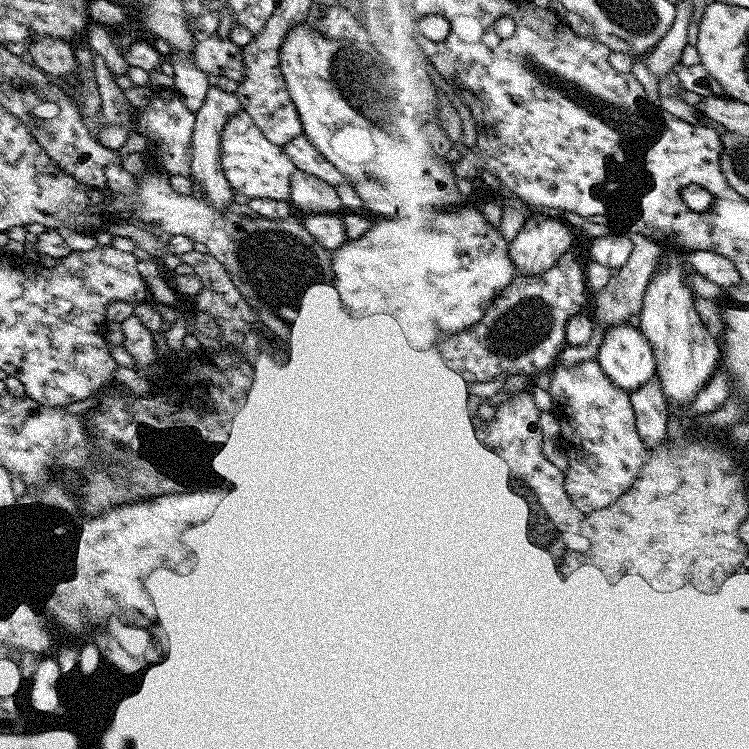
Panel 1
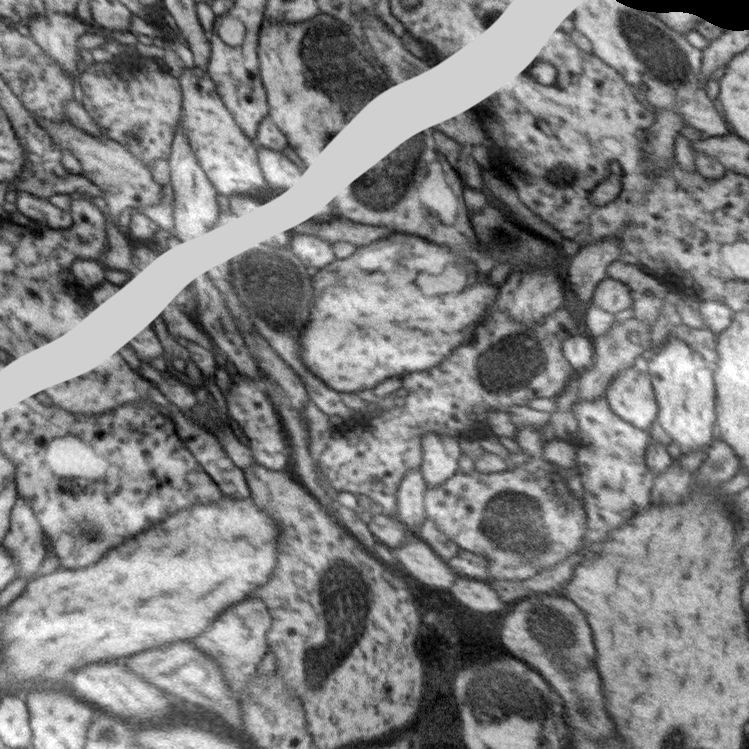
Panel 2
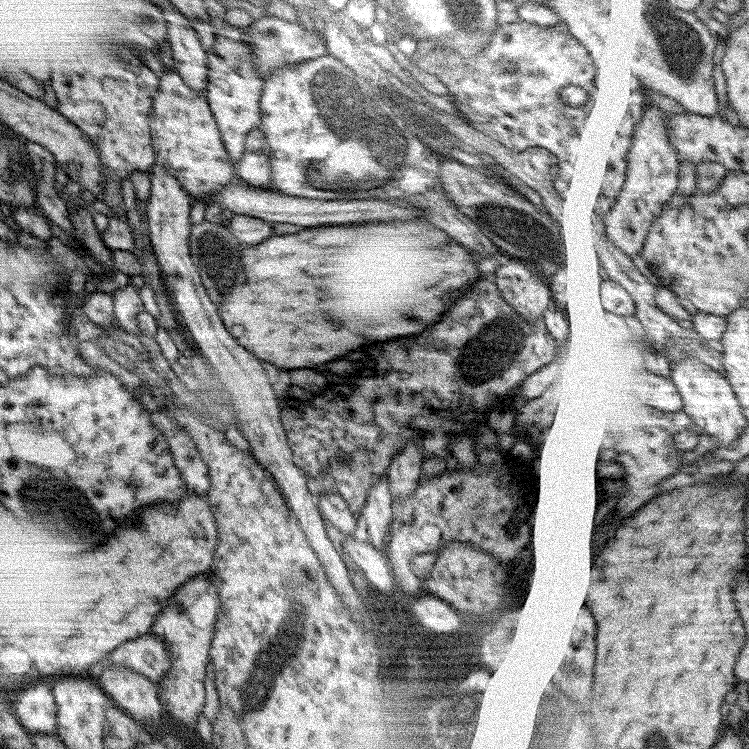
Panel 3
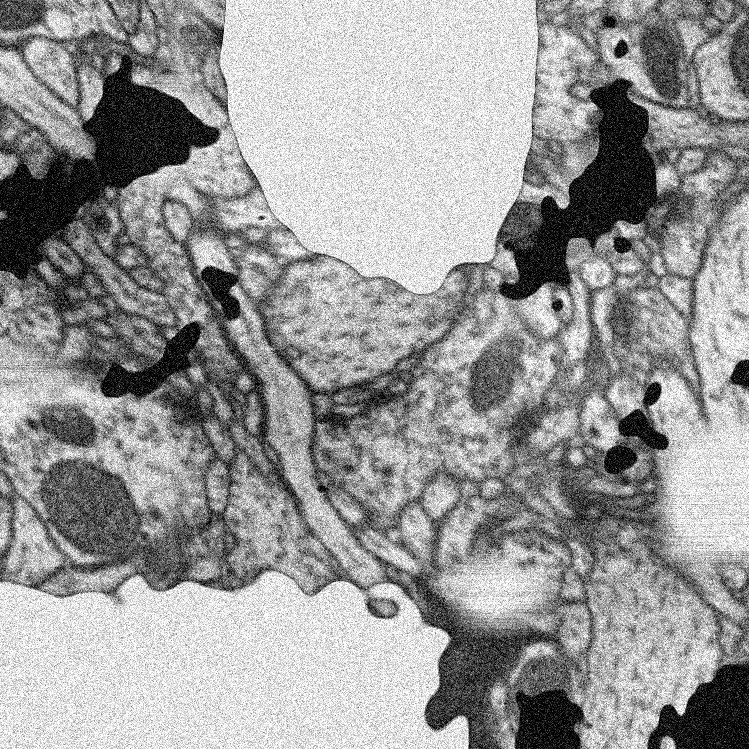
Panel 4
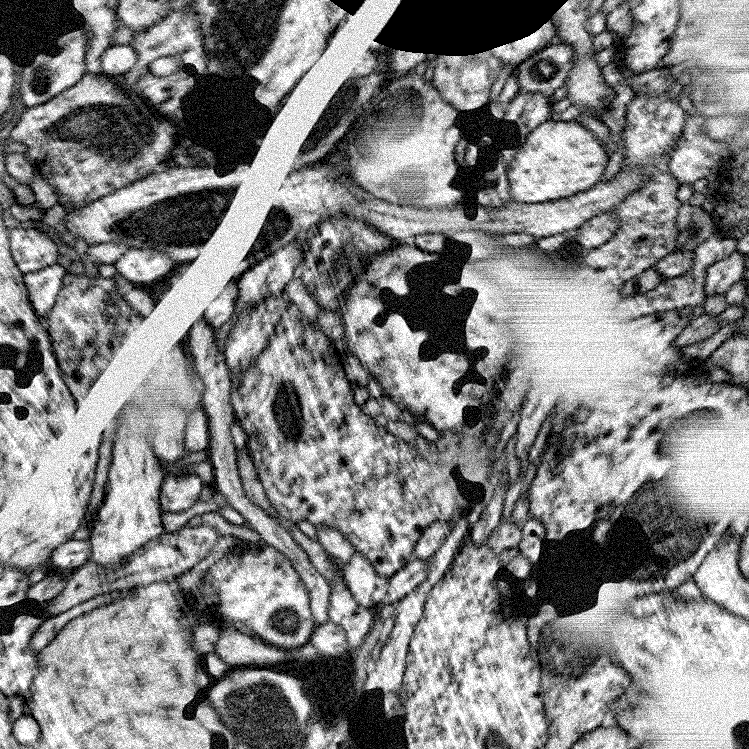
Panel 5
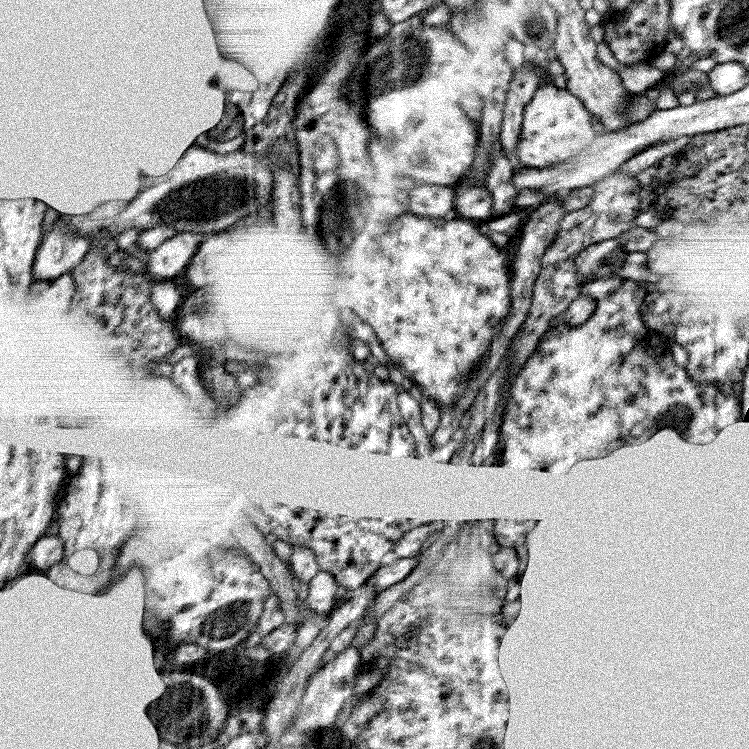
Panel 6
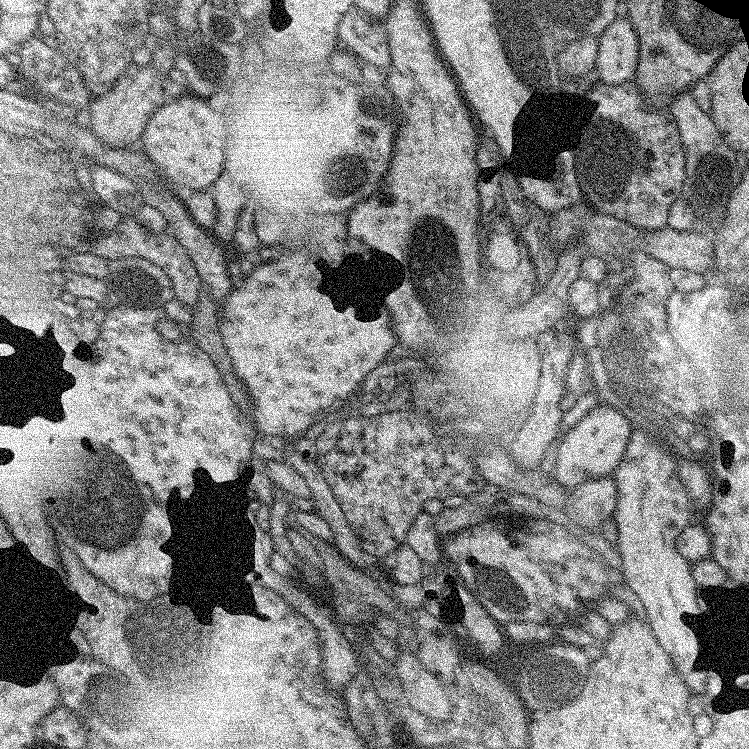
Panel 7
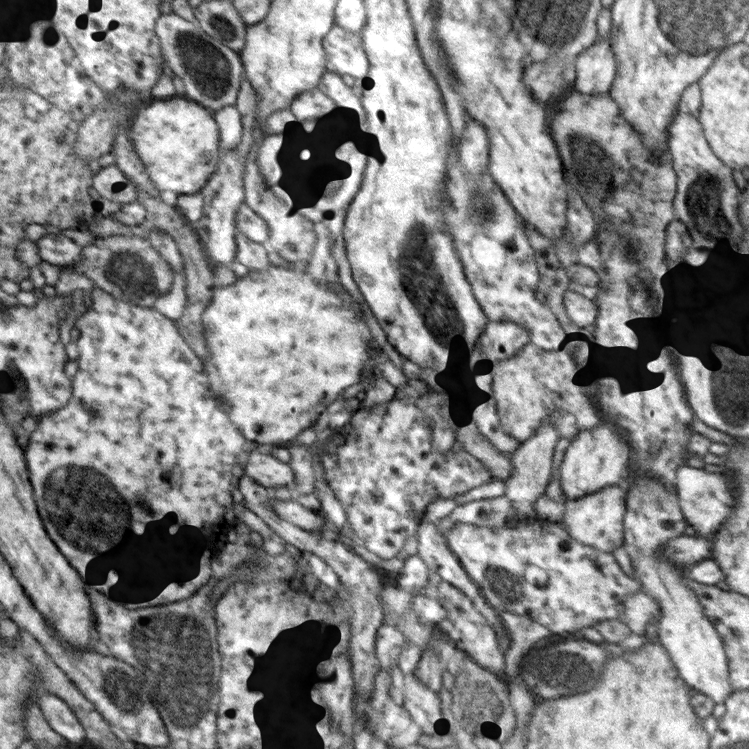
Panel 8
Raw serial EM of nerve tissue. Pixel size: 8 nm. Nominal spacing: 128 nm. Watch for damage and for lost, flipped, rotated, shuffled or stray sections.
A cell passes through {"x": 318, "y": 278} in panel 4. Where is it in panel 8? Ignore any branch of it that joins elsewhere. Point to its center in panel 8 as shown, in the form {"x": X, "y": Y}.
{"x": 283, "y": 347}

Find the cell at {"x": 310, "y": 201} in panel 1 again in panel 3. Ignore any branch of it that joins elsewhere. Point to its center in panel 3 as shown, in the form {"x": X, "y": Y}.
{"x": 254, "y": 168}

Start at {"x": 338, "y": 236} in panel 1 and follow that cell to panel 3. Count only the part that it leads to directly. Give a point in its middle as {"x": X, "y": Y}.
{"x": 252, "y": 231}

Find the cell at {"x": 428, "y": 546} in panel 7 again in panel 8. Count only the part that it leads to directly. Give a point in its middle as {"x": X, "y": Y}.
{"x": 433, "y": 549}

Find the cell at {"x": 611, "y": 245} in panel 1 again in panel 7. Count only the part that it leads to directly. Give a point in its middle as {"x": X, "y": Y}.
{"x": 585, "y": 296}

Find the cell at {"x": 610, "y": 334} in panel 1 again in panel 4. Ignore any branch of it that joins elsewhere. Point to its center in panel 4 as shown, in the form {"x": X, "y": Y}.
{"x": 629, "y": 398}

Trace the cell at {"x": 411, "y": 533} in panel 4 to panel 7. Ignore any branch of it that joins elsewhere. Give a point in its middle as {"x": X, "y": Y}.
{"x": 410, "y": 572}

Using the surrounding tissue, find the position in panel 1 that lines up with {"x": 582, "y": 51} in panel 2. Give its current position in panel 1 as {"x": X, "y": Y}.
{"x": 564, "y": 21}

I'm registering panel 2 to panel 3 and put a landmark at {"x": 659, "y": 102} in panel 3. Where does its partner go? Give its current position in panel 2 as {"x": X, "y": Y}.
{"x": 655, "y": 122}

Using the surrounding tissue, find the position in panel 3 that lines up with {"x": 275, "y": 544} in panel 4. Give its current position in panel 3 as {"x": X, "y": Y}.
{"x": 260, "y": 541}

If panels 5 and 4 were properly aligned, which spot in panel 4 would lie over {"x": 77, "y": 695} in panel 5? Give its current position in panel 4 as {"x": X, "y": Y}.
{"x": 668, "y": 675}

